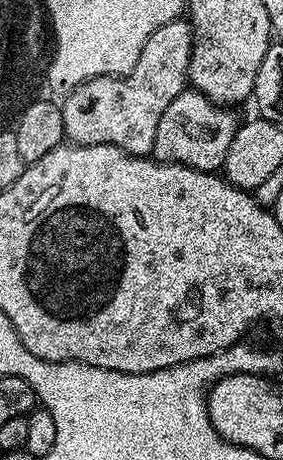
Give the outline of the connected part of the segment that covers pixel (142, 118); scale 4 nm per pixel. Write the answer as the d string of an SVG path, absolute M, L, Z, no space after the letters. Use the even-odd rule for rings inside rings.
M180 17L161 25L145 41L145 49L141 49L141 57L137 57L137 65L128 75L99 75L96 79L86 79L72 91L62 96L63 133L72 144L81 145L113 145L126 151L129 155L150 156L153 152L153 137L157 137L157 121L161 121L161 113L169 109L173 97L177 97L188 86L189 61L193 47L191 24Z

